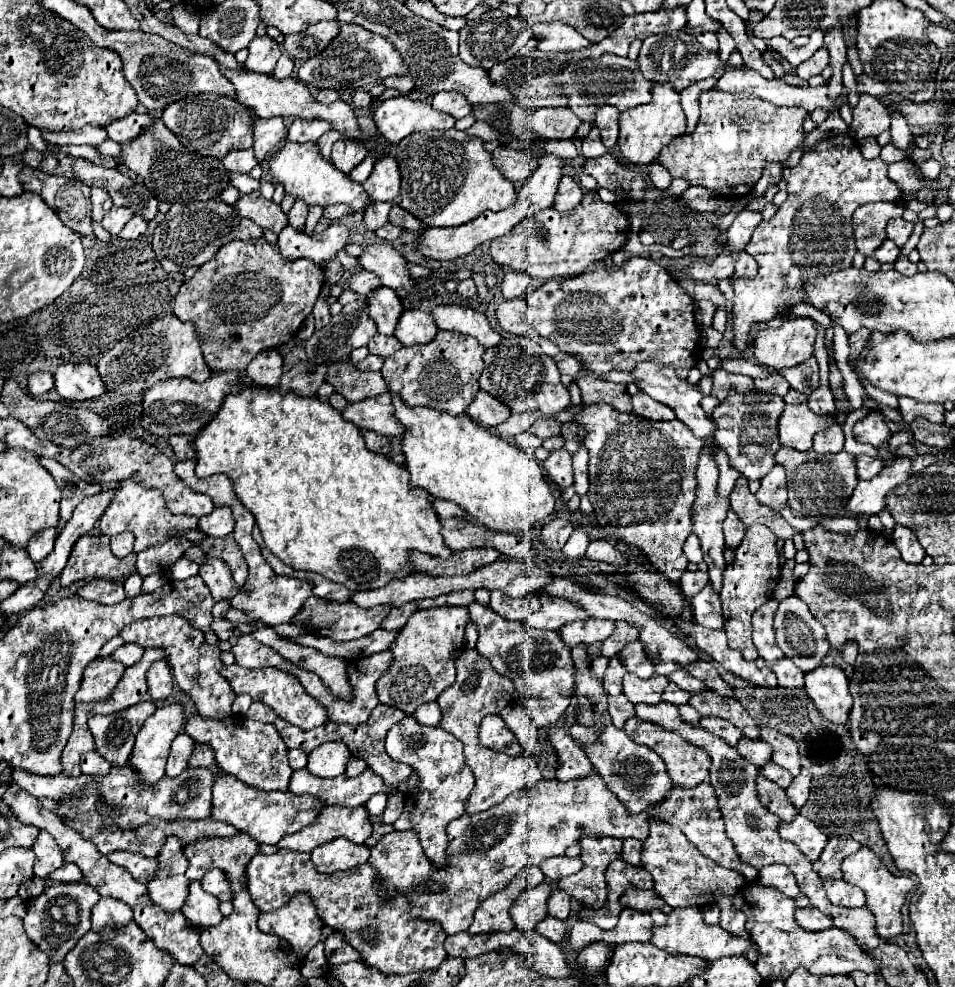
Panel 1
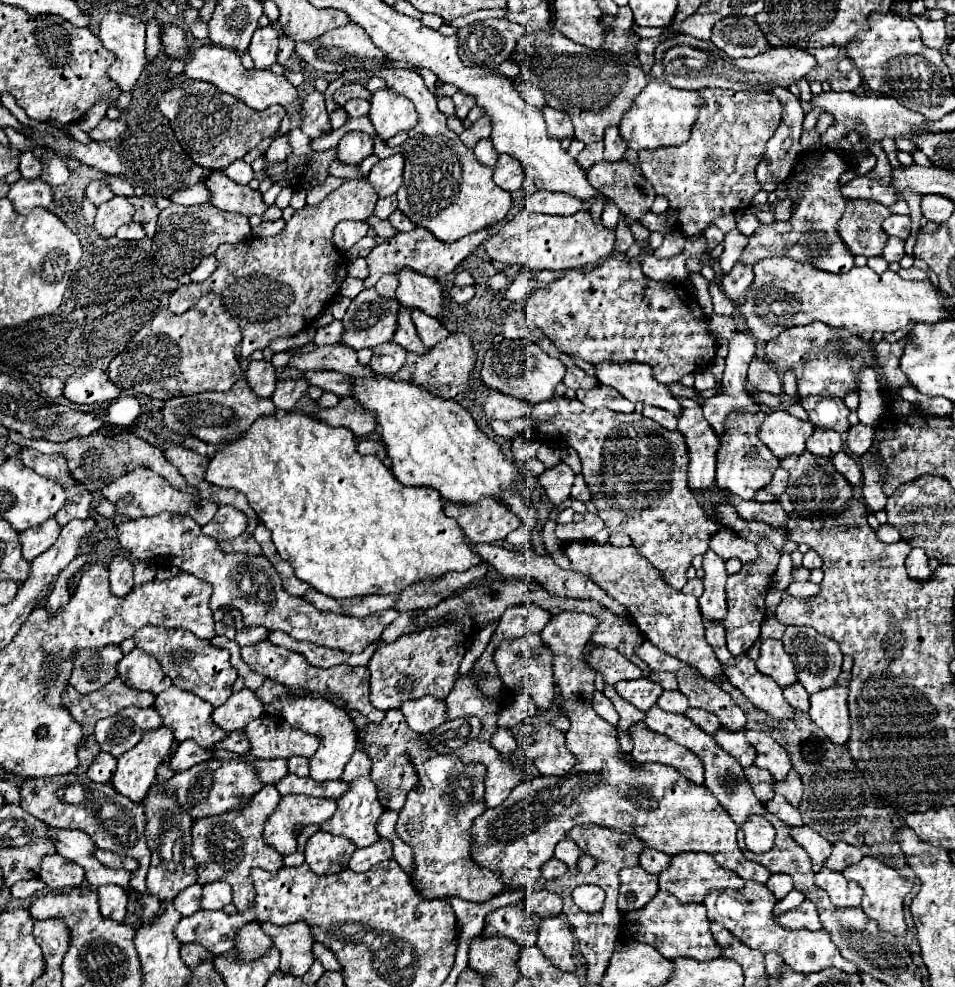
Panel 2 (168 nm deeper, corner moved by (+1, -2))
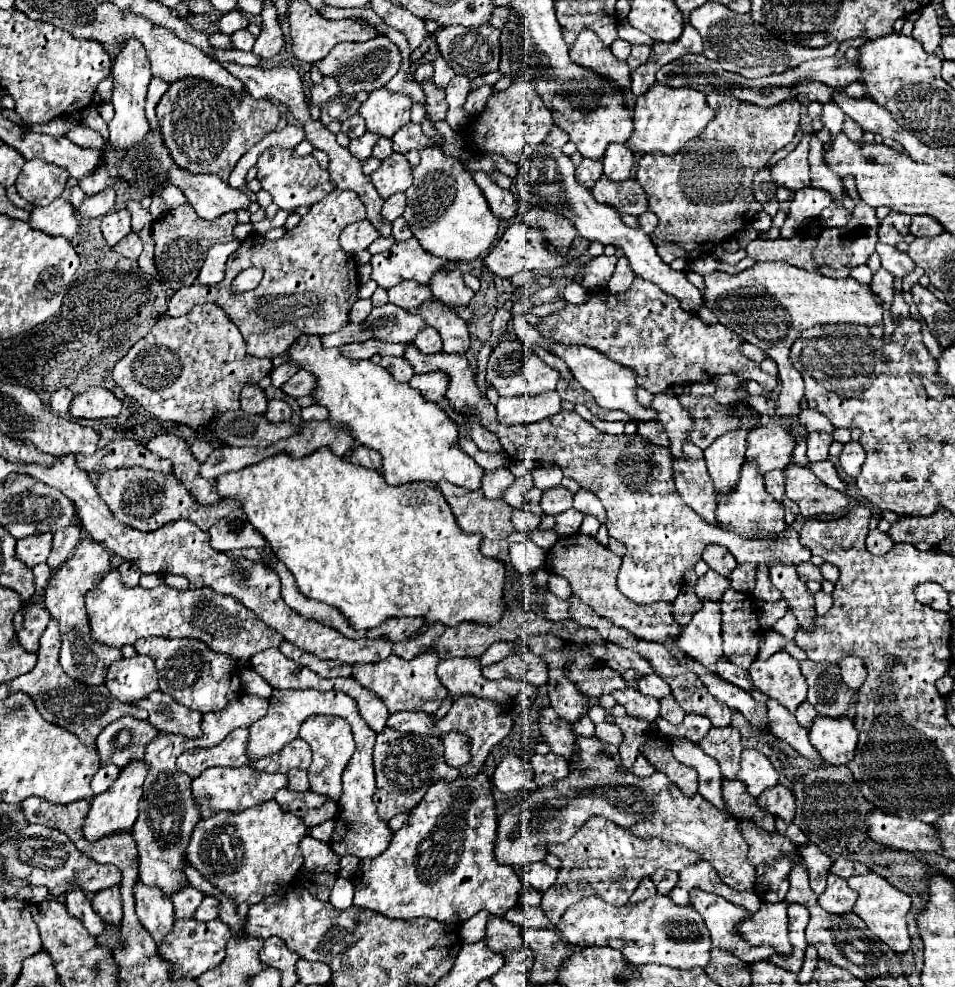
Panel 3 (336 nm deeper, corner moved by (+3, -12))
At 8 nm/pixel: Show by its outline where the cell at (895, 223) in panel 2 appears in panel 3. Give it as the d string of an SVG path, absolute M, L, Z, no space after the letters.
M890 212L878 228L878 238L884 244L896 246L898 242L904 240L904 236L910 232L910 216L900 214L900 212Z

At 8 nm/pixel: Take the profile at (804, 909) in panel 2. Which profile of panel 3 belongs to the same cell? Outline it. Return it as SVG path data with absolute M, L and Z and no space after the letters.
M762 902L754 916L744 918L738 924L738 932L750 944L770 944L778 954L792 954L792 944L788 940L788 904L786 902Z

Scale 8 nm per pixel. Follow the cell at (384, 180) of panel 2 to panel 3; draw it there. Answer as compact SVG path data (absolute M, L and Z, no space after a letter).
M394 152L392 156L388 156L382 162L382 166L378 170L374 170L370 174L370 180L376 186L382 200L388 200L392 194L406 192L406 188L410 188L410 184L412 184L412 168L410 168L404 154Z

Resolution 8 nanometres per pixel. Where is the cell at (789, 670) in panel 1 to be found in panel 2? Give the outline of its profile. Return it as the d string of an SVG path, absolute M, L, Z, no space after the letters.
M796 682L794 686L788 686L784 688L784 698L788 700L788 704L794 708L794 710L802 710L802 712L808 712L808 692L804 690L804 686L800 686L800 682Z

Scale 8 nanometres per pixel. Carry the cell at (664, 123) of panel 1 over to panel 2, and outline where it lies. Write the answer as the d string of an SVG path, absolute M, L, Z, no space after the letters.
M650 80L648 86L634 98L632 108L620 122L620 134L630 150L654 150L660 146L678 146L690 138L690 130L696 124L698 110L704 106L704 98L698 90L672 88L662 80Z

